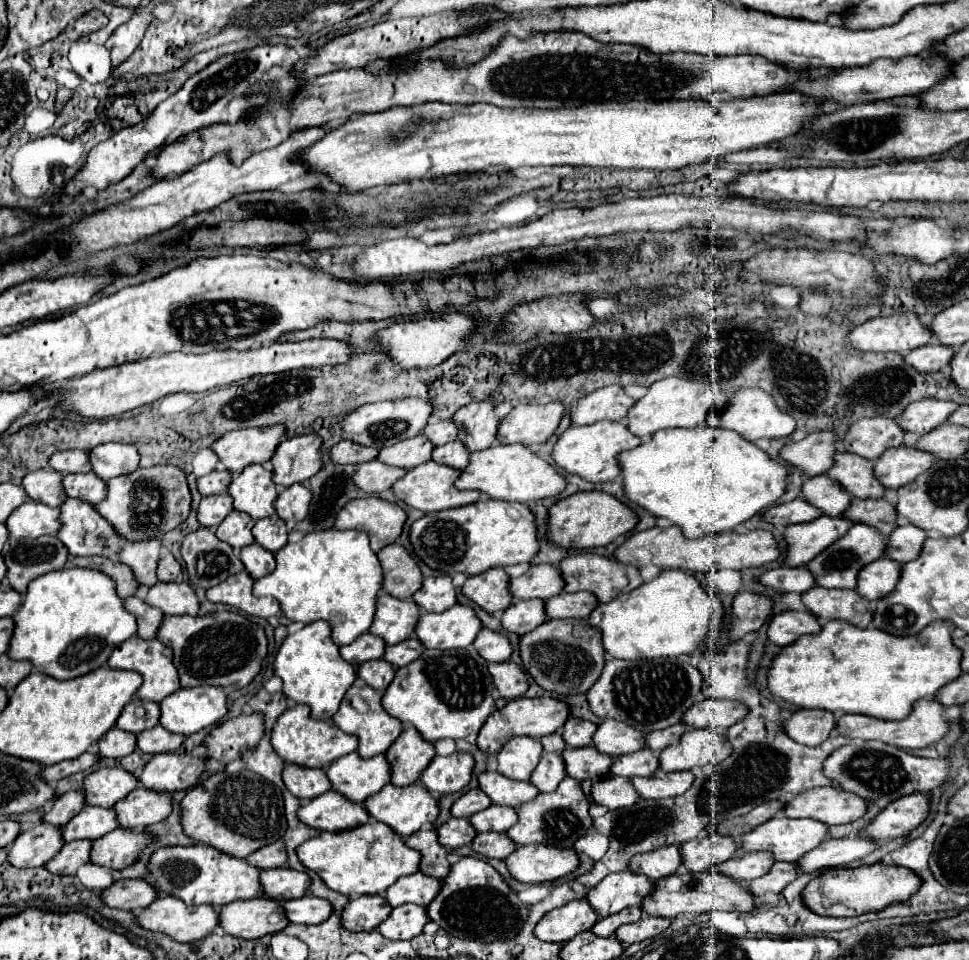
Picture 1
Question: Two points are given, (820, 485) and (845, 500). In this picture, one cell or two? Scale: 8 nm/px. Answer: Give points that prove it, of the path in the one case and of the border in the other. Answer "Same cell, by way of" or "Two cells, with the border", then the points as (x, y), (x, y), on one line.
Same cell, by way of (833, 493)

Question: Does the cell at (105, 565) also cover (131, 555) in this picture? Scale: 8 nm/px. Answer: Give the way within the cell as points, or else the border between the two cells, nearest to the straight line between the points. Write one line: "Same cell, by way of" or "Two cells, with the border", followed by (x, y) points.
Two cells, with the border (115, 558), (131, 568), (131, 572), (134, 572), (135, 580), (138, 580), (139, 583), (139, 588), (137, 588), (135, 595)

